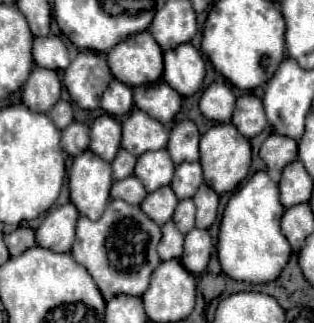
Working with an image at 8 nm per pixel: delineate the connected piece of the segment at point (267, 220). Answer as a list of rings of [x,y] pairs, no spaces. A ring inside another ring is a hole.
[[[257,172],[231,196],[221,218],[217,242],[217,258],[227,276],[247,284],[259,284],[271,282],[281,274],[291,256],[291,246],[281,232],[283,212],[285,208],[279,200],[279,186],[267,176],[267,172]]]

